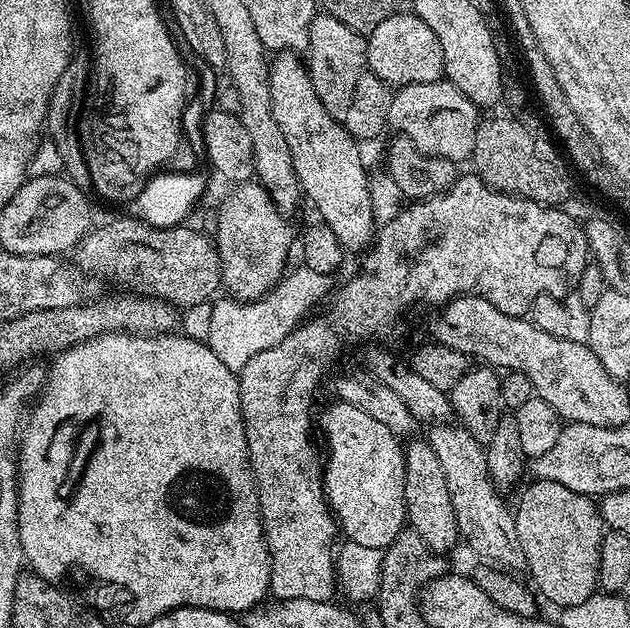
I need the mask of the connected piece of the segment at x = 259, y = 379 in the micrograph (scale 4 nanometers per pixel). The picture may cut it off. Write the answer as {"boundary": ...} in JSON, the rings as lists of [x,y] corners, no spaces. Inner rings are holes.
{"boundary":[[[331,314],[328,318],[315,318],[304,321],[296,326],[295,331],[281,344],[273,348],[265,348],[265,352],[257,352],[245,368],[238,371],[239,395],[241,396],[241,412],[243,413],[243,423],[245,424],[245,440],[247,441],[247,455],[251,461],[251,470],[255,474],[255,487],[259,490],[259,511],[263,521],[263,535],[267,541],[267,551],[271,553],[271,589],[269,591],[272,599],[288,602],[289,600],[317,600],[318,602],[332,601],[337,594],[337,575],[335,573],[335,563],[333,561],[333,547],[337,538],[337,519],[331,513],[331,508],[327,504],[323,492],[323,471],[325,469],[324,459],[321,457],[321,450],[315,447],[315,442],[311,439],[311,426],[313,430],[313,414],[311,418],[311,405],[315,402],[315,389],[323,382],[323,373],[335,362],[335,357],[339,354],[339,318]]]}

